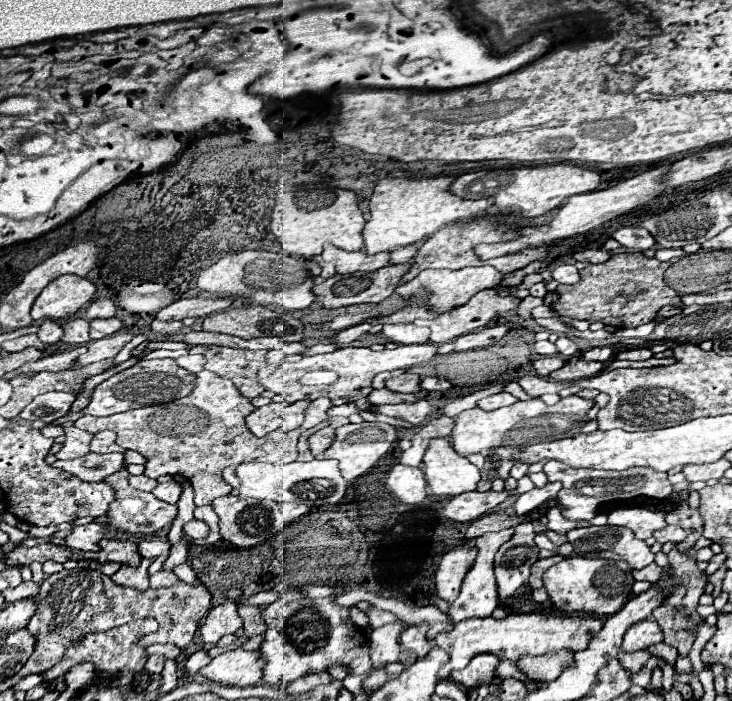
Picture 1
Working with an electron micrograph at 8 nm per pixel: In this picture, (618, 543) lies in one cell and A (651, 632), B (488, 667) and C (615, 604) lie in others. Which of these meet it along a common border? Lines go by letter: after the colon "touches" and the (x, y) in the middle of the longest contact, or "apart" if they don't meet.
A: apart
B: apart
C: touches (605, 558)

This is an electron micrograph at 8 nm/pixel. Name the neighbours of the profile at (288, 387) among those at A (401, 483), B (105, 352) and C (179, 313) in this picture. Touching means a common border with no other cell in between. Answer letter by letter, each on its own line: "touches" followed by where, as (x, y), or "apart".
A: apart
B: apart
C: apart

